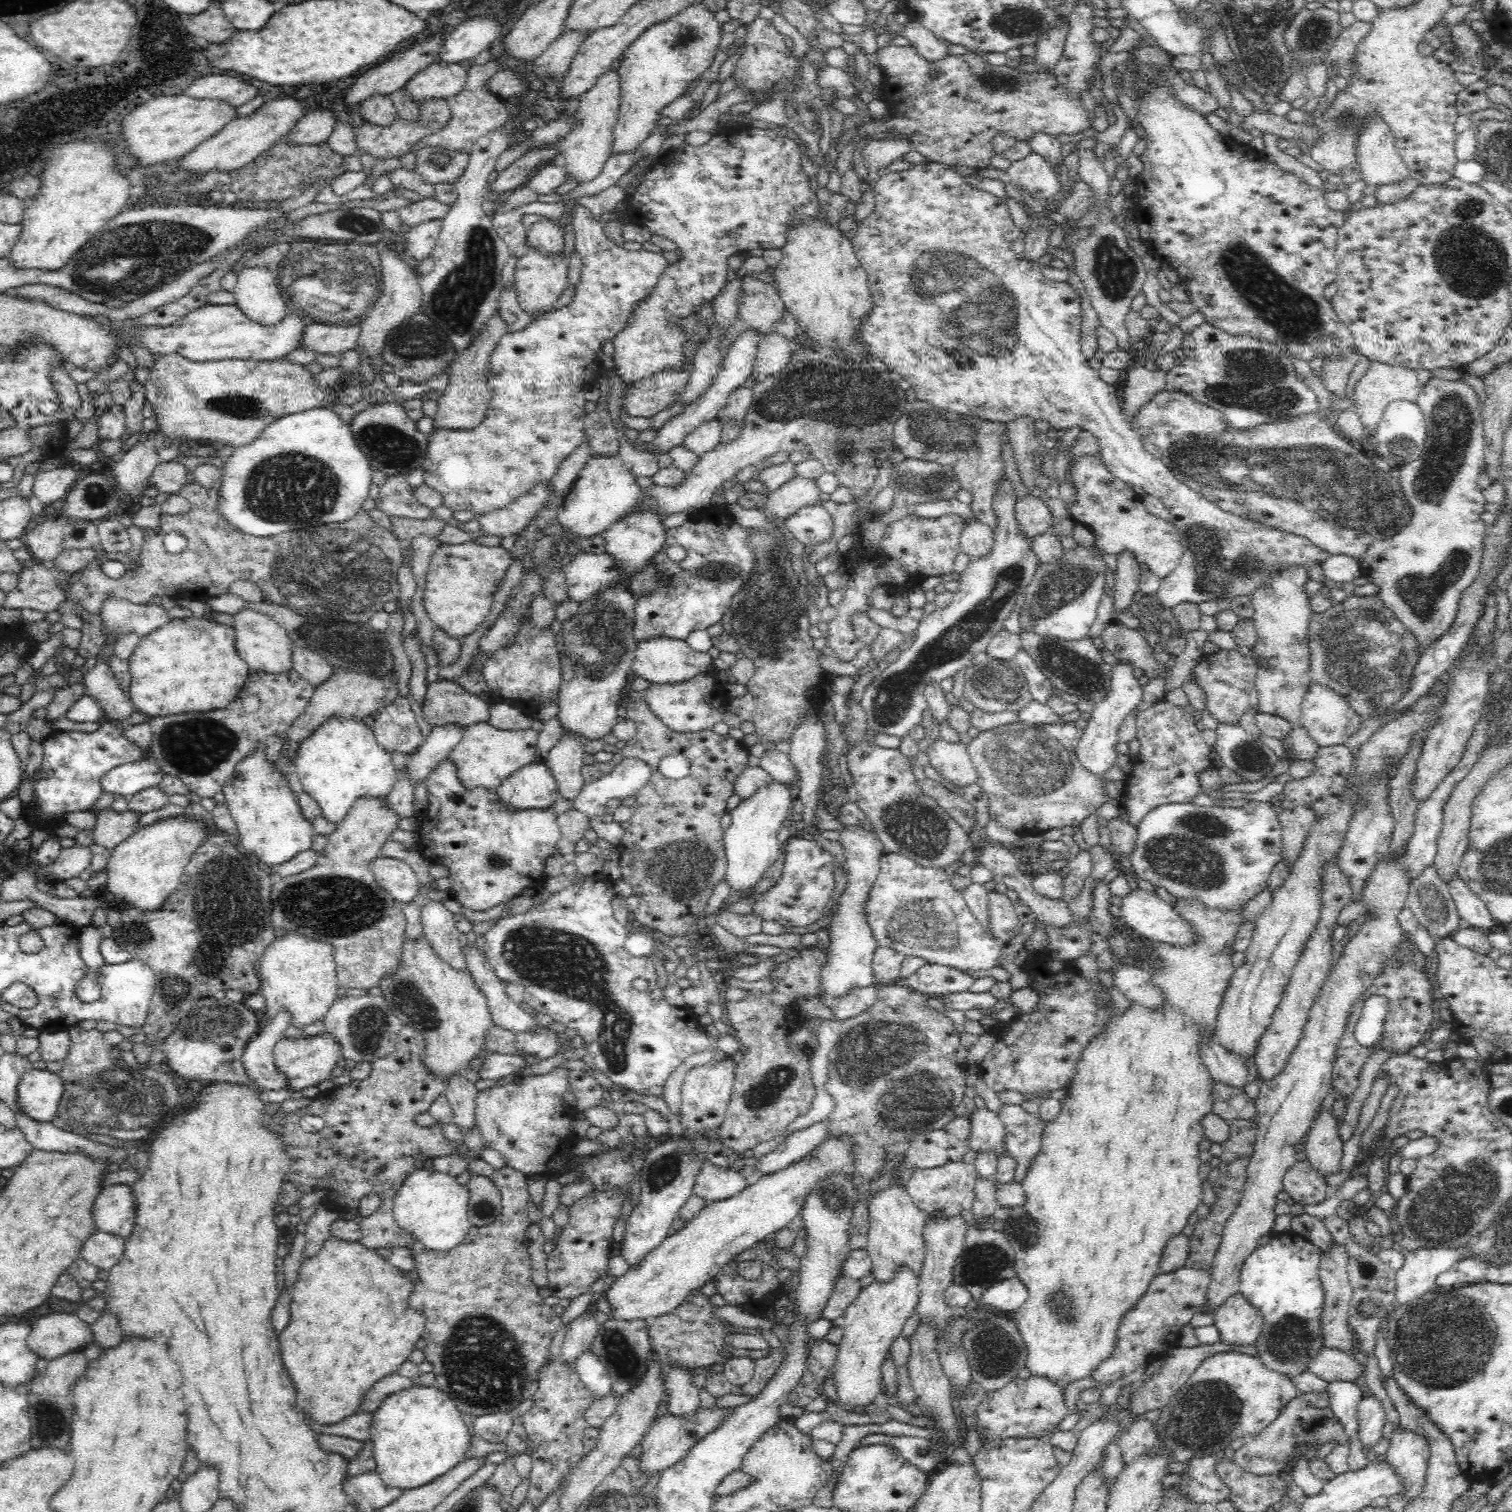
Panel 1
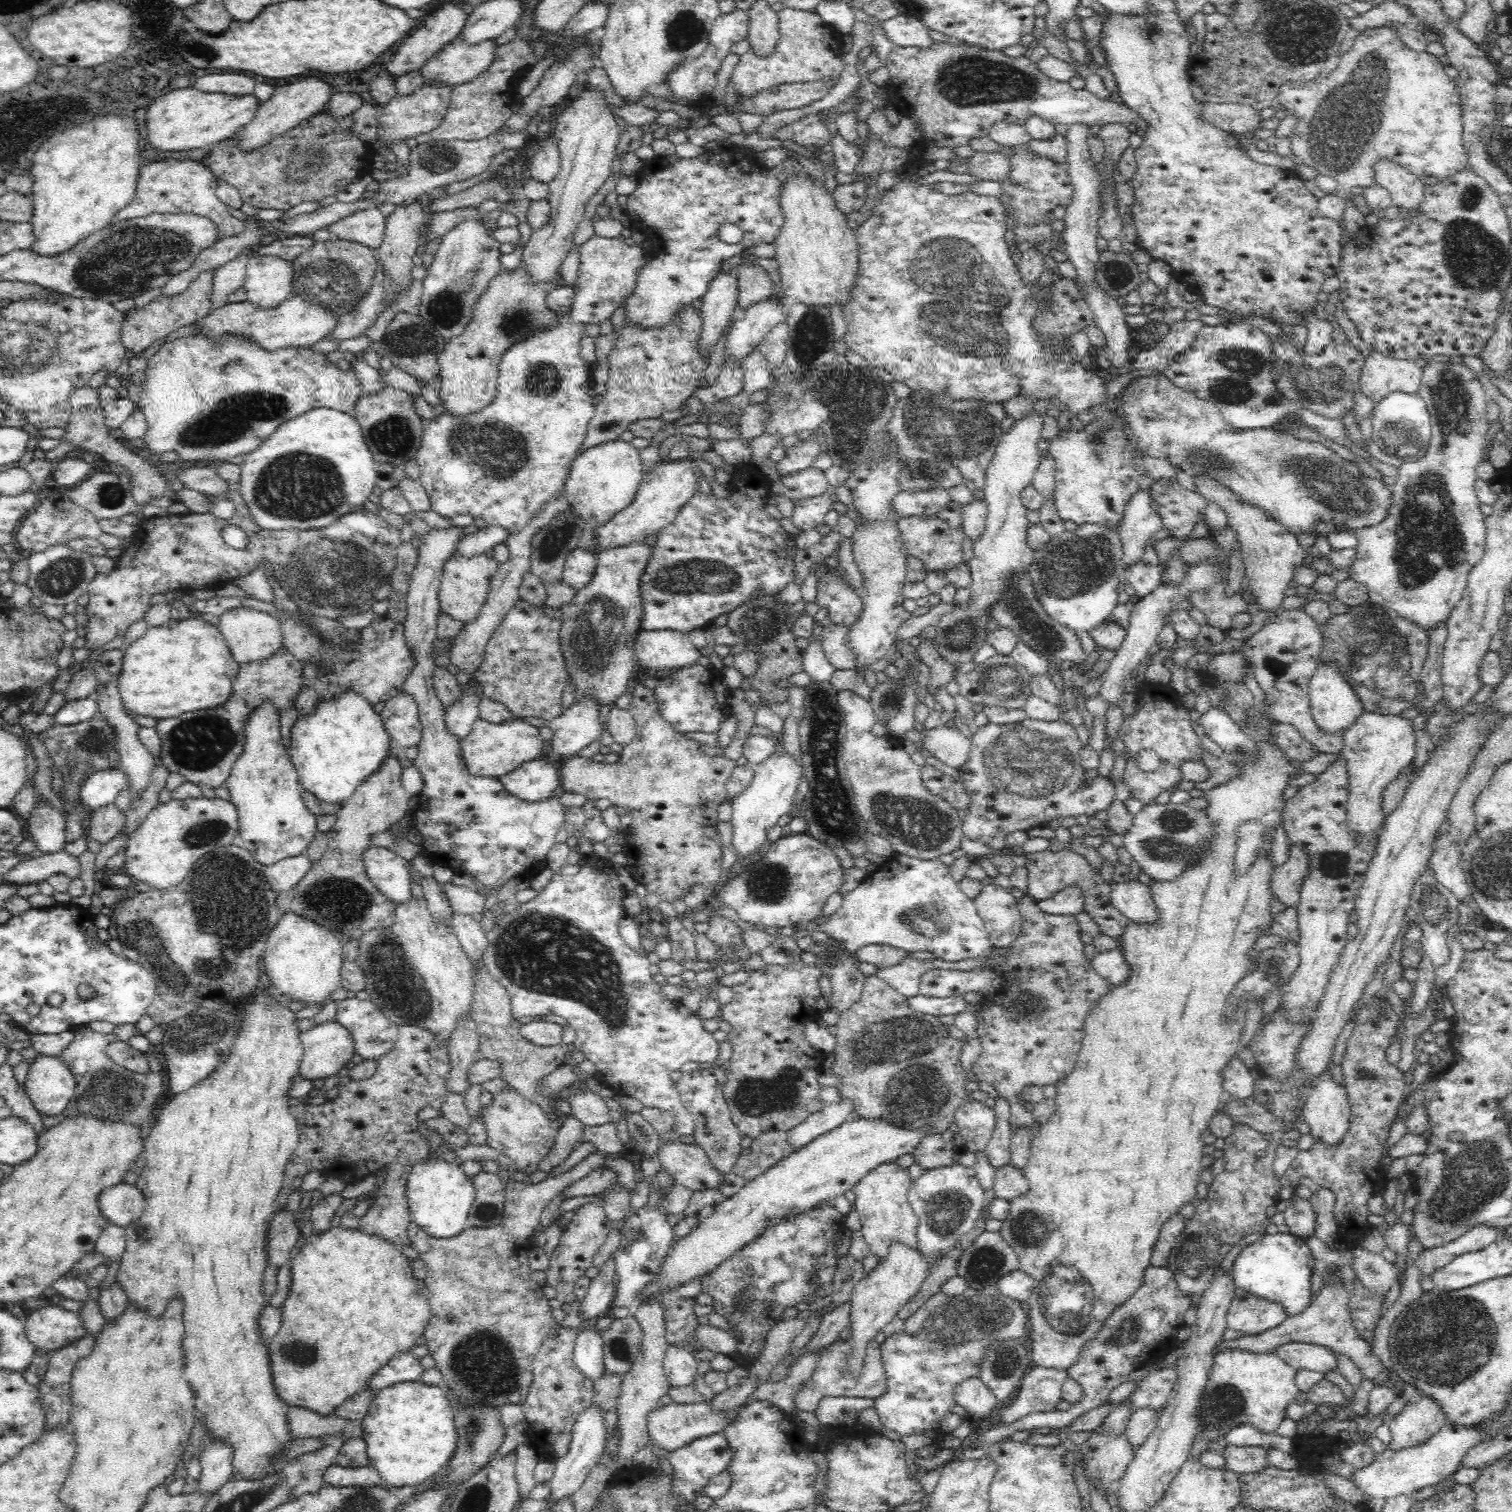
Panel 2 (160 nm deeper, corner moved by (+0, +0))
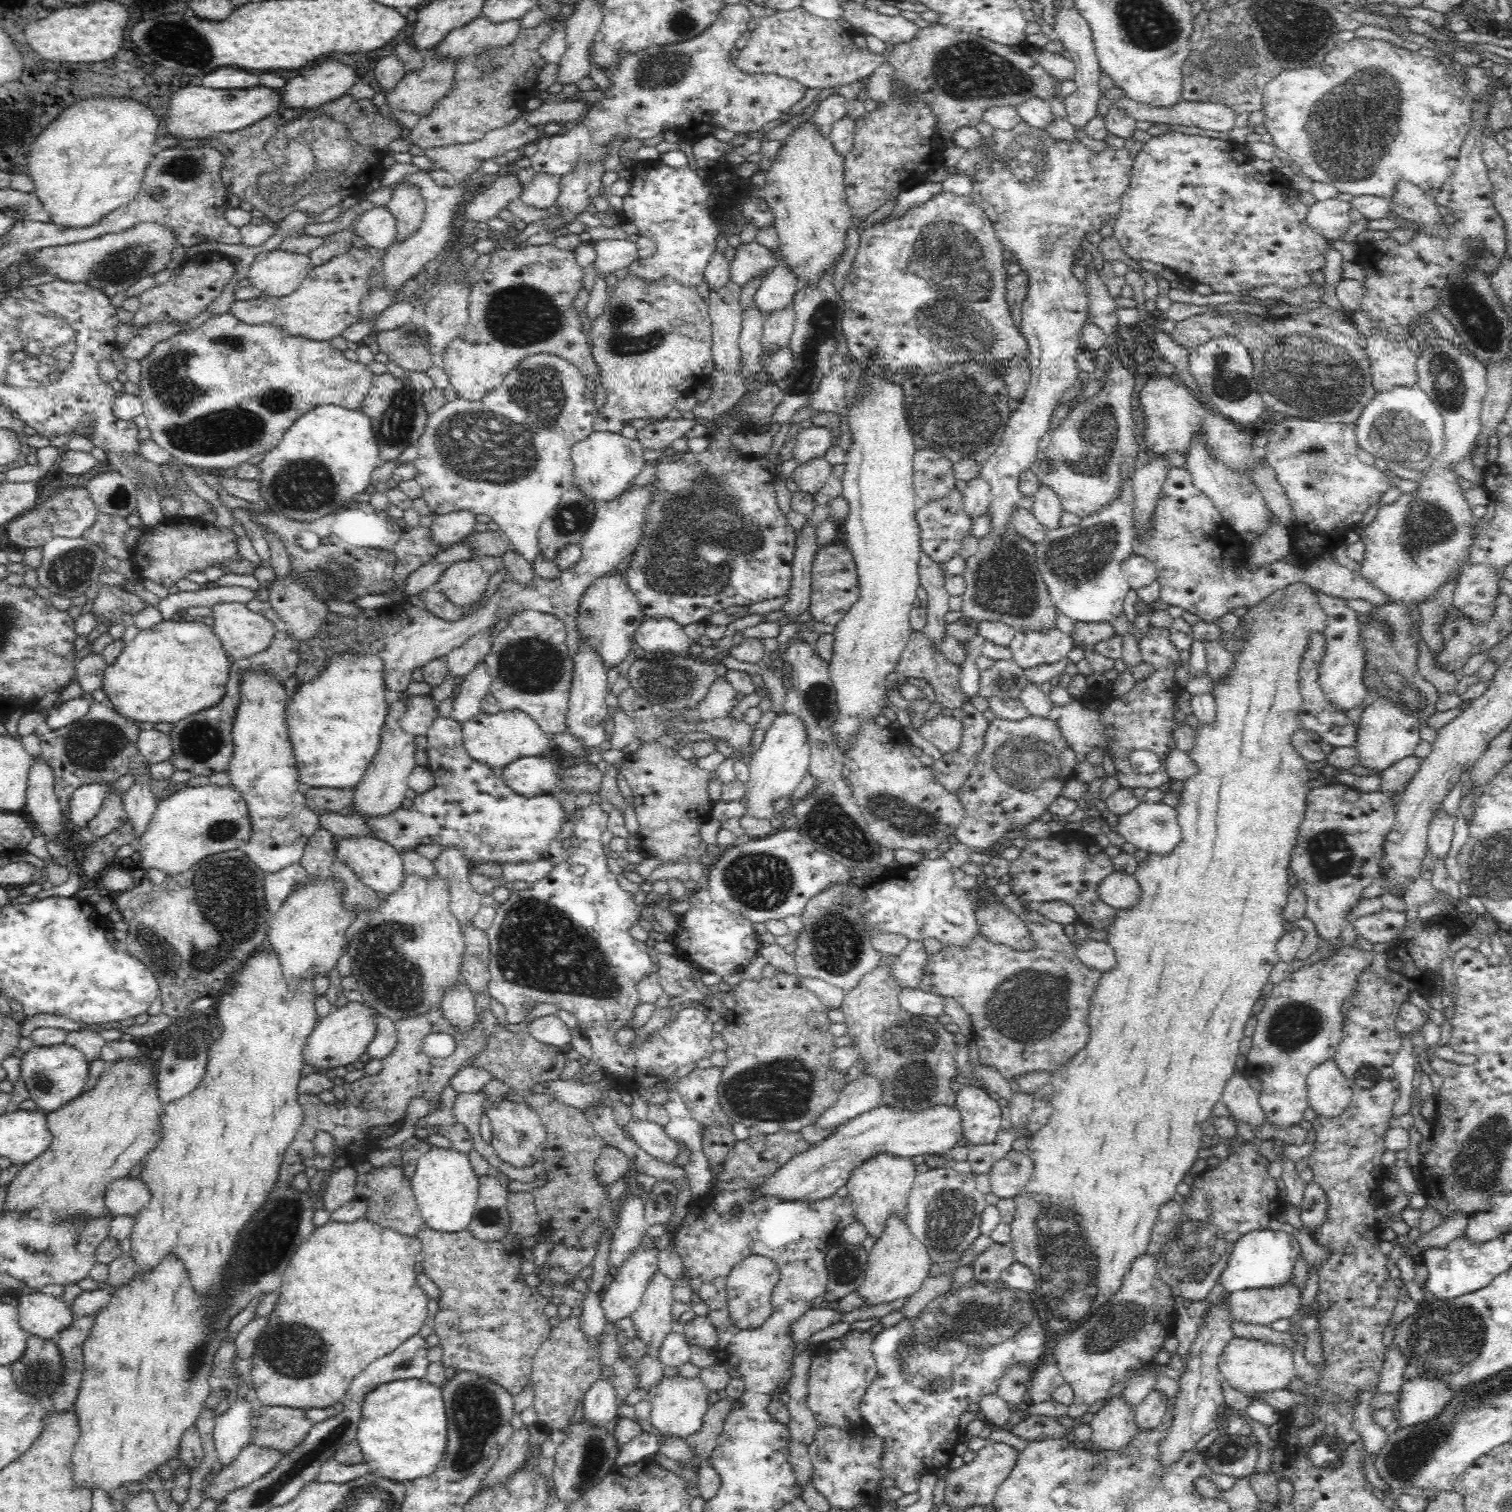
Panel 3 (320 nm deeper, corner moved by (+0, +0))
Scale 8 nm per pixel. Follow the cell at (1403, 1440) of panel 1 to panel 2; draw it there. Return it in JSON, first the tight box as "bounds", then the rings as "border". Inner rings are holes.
{"bounds":[1388,1393,1448,1450],"border":[[[1420,1393],[1415,1401],[1399,1407],[1400,1414],[1388,1420],[1391,1430],[1389,1447],[1393,1450],[1422,1444],[1448,1424],[1446,1413],[1431,1396]]]}

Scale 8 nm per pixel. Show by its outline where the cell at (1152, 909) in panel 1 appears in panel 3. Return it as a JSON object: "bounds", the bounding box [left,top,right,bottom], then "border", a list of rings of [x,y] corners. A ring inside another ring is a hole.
{"bounds":[1097,872,1140,910],"border":[[[1114,872],[1102,879],[1097,888],[1098,896],[1102,902],[1116,910],[1136,906],[1140,900],[1140,885],[1130,874]]]}

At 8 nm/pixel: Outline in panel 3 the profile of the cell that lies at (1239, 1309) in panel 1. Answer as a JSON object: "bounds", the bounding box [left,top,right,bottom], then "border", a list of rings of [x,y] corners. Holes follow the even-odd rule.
{"bounds":[1230,1274,1302,1326],"border":[[[1292,1274],[1286,1284],[1277,1288],[1252,1288],[1246,1291],[1233,1292],[1230,1296],[1230,1314],[1235,1320],[1241,1320],[1255,1326],[1270,1325],[1280,1318],[1290,1318],[1300,1304],[1302,1289],[1295,1283]]]}

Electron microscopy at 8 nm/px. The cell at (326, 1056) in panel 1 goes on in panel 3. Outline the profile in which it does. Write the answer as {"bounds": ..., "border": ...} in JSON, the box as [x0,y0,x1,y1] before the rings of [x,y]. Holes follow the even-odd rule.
{"bounds":[303,1001,380,1069],"border":[[[348,1001],[346,1004],[337,1004],[330,1013],[325,1013],[322,1018],[315,1024],[303,1050],[303,1059],[305,1064],[316,1066],[316,1068],[330,1069],[336,1066],[345,1066],[350,1068],[353,1062],[360,1059],[360,1056],[367,1052],[367,1046],[373,1039],[377,1031],[377,1018],[380,1016],[375,1008],[368,1006],[365,1002]]]}

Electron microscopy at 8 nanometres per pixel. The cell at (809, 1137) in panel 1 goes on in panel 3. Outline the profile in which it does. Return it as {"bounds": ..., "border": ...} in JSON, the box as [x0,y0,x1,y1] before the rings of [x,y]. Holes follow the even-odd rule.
{"bounds":[816,1076,881,1127],"border":[[[858,1076],[846,1083],[838,1100],[816,1119],[816,1127],[838,1127],[881,1102],[881,1082],[875,1076]]]}

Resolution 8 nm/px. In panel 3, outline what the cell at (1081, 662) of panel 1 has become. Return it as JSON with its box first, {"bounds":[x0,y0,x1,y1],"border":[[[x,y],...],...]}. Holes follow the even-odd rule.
{"bounds":[961,528,1057,631],"border":[[[1012,528],[1004,530],[1002,534],[988,531],[978,538],[978,548],[974,555],[965,560],[966,568],[961,574],[967,584],[962,594],[963,616],[977,622],[999,620],[1016,631],[1054,628],[1057,608],[1038,570],[1035,552],[1035,544]]]}

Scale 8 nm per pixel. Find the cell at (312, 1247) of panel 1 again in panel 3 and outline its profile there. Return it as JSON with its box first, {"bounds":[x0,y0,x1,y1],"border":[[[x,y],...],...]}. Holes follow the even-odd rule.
{"bounds":[321,1166,357,1211],"border":[[[353,1166],[333,1170],[333,1174],[328,1178],[328,1184],[321,1194],[322,1205],[326,1210],[334,1211],[350,1202],[356,1197],[357,1172]]]}

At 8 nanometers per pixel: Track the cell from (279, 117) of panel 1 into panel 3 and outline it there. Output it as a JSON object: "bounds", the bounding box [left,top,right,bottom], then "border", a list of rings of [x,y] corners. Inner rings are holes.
{"bounds":[281,58,358,108],"border":[[[330,58],[316,64],[316,68],[305,69],[300,75],[288,79],[282,88],[281,104],[285,108],[316,108],[328,100],[344,96],[358,80],[358,74],[352,65]]]}

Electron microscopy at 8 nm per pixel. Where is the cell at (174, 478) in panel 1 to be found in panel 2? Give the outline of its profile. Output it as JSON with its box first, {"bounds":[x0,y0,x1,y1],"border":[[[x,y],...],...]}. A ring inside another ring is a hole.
{"bounds":[179,465,229,495],"border":[[[206,465],[191,467],[183,470],[179,479],[184,482],[186,489],[192,489],[204,495],[214,493],[223,495],[229,491],[229,484],[214,469]]]}

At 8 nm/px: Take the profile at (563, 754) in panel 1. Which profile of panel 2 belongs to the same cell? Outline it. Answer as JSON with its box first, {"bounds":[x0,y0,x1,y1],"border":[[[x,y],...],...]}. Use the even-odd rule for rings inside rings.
{"bounds":[545,699,604,760],"border":[[[594,699],[574,702],[563,710],[558,719],[545,725],[553,733],[551,752],[556,759],[565,760],[564,756],[577,755],[600,738],[604,731],[600,708]]]}

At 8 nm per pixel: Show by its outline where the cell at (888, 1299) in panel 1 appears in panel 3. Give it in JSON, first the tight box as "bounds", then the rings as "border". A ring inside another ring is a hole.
{"bounds":[856,1213,933,1307],"border":[[[893,1213],[886,1220],[880,1238],[875,1240],[869,1250],[865,1280],[856,1291],[862,1299],[865,1299],[866,1307],[894,1302],[895,1299],[906,1299],[922,1287],[933,1264],[926,1247],[911,1234],[907,1222]]]}

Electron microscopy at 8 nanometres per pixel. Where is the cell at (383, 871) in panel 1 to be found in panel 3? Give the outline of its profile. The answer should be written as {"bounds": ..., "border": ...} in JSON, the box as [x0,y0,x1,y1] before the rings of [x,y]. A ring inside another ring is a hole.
{"bounds":[334,834,404,895],"border":[[[372,834],[362,836],[346,836],[342,840],[334,837],[334,849],[337,860],[346,863],[354,874],[358,876],[367,887],[379,892],[381,895],[392,894],[396,888],[400,888],[404,872],[402,857],[399,850],[384,840],[374,837]]]}

